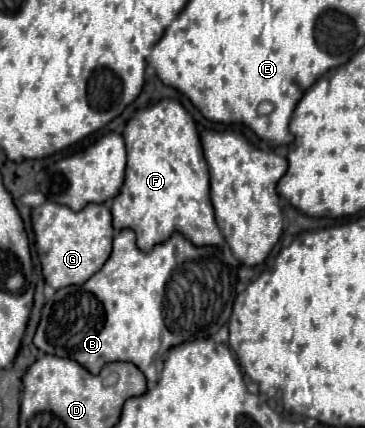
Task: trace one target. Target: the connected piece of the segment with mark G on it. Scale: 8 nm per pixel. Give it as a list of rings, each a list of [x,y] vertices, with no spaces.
[[[44,202],[32,210],[32,228],[36,234],[36,252],[44,280],[56,290],[72,284],[84,284],[110,256],[114,228],[110,208],[106,204],[88,204],[74,212],[62,204]]]

